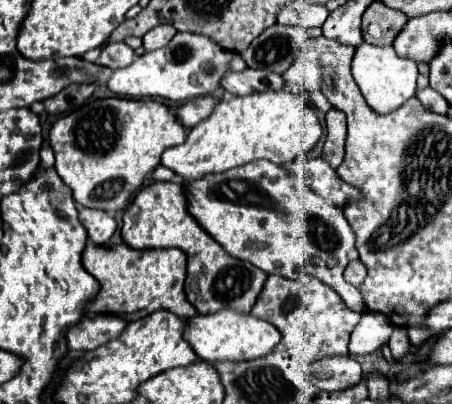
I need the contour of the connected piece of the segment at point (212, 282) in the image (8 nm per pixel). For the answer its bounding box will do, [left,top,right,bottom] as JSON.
[121,181,267,315]

